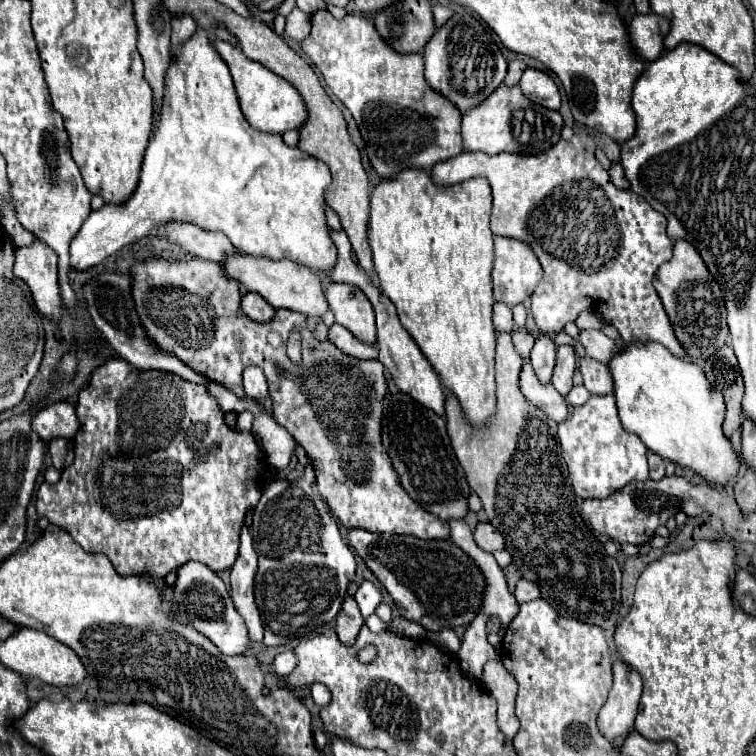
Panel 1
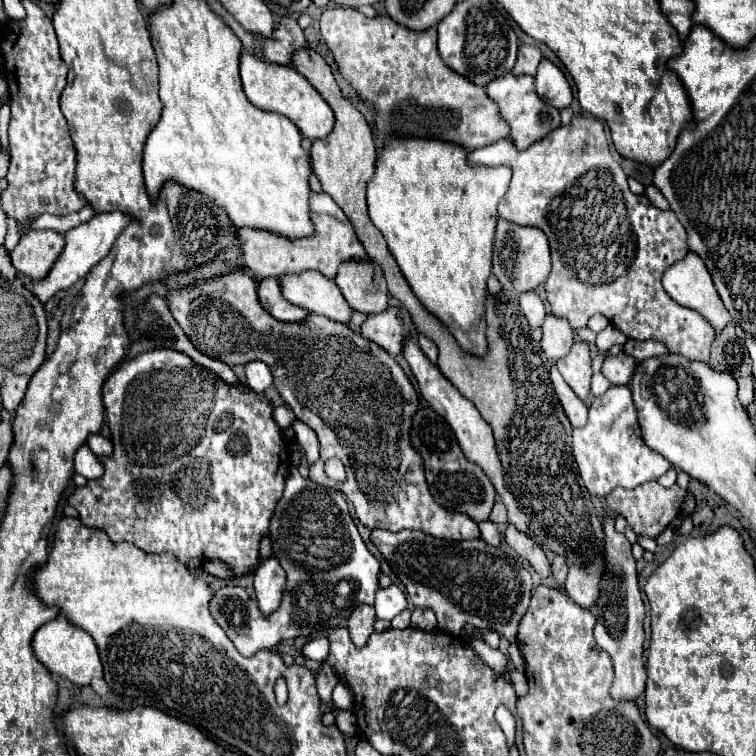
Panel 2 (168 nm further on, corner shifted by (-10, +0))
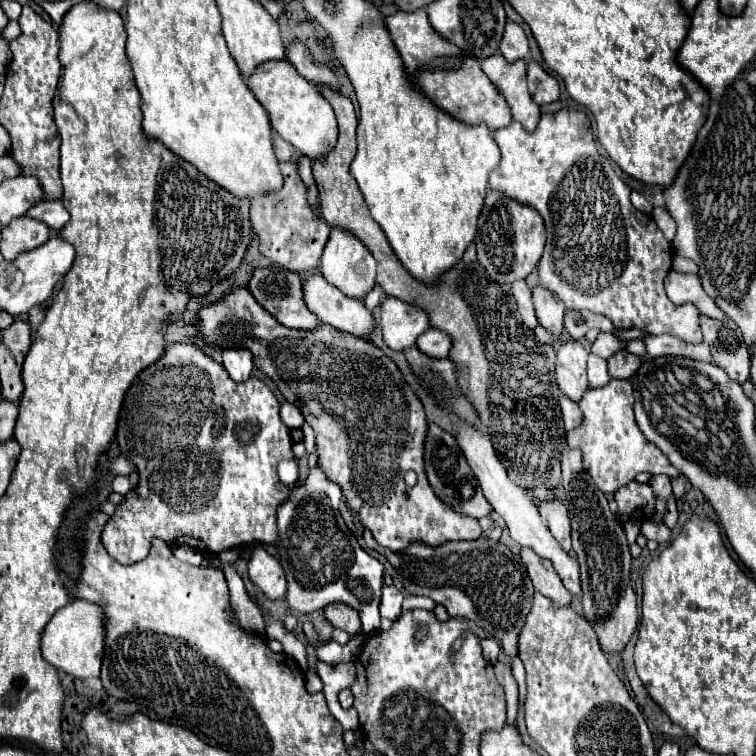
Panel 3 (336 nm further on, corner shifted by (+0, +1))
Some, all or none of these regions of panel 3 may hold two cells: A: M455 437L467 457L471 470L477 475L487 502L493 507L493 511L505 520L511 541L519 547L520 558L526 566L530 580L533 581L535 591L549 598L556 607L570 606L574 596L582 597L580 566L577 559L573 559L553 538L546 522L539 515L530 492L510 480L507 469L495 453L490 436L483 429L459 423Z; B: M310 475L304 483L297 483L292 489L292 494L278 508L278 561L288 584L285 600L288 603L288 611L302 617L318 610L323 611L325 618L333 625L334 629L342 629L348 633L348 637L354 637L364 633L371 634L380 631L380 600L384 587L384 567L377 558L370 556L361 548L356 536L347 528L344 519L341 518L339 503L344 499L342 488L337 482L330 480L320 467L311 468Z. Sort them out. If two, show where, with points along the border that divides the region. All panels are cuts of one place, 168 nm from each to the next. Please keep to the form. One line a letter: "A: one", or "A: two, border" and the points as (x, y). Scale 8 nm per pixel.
A: two, border (519, 548), (529, 547), (540, 557), (545, 557), (564, 587), (573, 596)
B: two, border (323, 610), (334, 601), (342, 601), (350, 605), (358, 614), (362, 632)

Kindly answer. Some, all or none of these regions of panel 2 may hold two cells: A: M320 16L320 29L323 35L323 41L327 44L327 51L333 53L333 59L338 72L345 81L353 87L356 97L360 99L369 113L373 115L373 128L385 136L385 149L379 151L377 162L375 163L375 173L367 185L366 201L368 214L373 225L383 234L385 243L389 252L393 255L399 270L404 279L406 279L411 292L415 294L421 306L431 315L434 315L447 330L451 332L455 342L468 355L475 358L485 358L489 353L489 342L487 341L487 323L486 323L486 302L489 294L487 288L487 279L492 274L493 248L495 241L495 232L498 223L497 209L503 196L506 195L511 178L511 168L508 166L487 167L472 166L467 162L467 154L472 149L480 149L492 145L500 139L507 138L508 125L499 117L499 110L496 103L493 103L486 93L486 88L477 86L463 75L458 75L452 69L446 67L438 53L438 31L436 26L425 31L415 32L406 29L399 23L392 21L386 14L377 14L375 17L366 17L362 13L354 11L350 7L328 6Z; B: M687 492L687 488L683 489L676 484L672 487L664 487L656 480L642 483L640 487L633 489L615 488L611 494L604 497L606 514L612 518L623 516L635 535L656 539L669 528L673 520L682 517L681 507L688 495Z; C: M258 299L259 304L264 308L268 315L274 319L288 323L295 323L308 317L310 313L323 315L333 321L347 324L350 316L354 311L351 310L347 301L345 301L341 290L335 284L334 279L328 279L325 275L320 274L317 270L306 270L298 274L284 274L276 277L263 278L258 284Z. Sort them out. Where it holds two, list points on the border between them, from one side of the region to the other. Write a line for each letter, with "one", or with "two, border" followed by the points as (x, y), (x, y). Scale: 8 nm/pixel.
A: two, border (385, 143), (393, 137), (423, 137), (447, 143), (453, 142), (467, 152)
B: one
C: two, border (277, 278), (282, 296), (293, 304), (304, 308), (309, 313)

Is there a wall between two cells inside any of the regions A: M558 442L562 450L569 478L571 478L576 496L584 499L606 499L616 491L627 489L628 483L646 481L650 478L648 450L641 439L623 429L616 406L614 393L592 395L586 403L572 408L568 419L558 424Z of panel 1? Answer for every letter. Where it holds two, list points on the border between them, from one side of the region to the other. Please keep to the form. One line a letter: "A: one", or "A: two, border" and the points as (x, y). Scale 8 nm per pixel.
A: one

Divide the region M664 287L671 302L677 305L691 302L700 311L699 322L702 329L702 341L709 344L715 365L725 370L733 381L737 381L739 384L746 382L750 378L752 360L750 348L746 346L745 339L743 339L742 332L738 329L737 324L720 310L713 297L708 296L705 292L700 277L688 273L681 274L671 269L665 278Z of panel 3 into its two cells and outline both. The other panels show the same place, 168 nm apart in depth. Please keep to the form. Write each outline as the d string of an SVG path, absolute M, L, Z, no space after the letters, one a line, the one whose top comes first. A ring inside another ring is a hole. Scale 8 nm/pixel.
M671 269L664 281L665 292L671 302L677 305L691 302L700 313L714 318L724 320L728 316L715 304L713 297L708 296L703 289L699 276L691 274L681 274Z
M699 315L702 341L709 344L715 365L725 370L733 381L743 384L750 378L752 354L737 324L727 317L715 320Z

